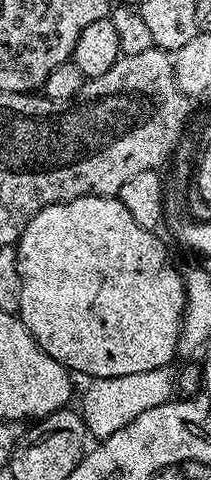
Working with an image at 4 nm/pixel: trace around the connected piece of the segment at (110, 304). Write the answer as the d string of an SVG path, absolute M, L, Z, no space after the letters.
M89 194L76 200L57 202L45 206L40 212L28 220L24 232L18 237L16 249L18 251L18 271L20 272L20 308L17 313L22 323L30 329L30 335L38 341L38 346L52 360L56 360L75 375L87 374L87 379L111 378L112 376L132 376L132 372L152 372L169 367L174 354L179 353L178 340L182 337L182 314L186 311L186 284L180 270L170 263L166 255L166 246L158 239L159 235L148 228L140 228L136 220L132 220L128 208L116 196Z

